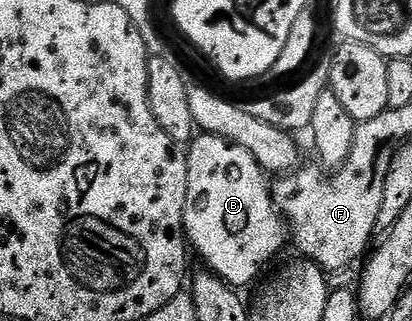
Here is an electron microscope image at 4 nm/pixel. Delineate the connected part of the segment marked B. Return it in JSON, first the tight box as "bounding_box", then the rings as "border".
{"bounding_box":[182,133,288,287],"border":[[[202,133],[195,136],[194,140],[188,146],[186,153],[186,162],[188,163],[188,195],[186,196],[186,210],[182,216],[182,228],[184,236],[188,242],[189,248],[194,249],[202,256],[202,261],[209,272],[215,273],[221,281],[235,287],[243,287],[242,285],[250,285],[262,272],[266,269],[266,264],[281,251],[285,245],[288,245],[288,230],[286,222],[282,219],[282,214],[278,212],[274,205],[274,195],[272,192],[271,182],[268,180],[267,174],[263,173],[258,160],[252,155],[248,155],[248,151],[244,151],[244,147],[236,147],[230,141],[226,141],[223,137],[213,137],[210,133]]]}

